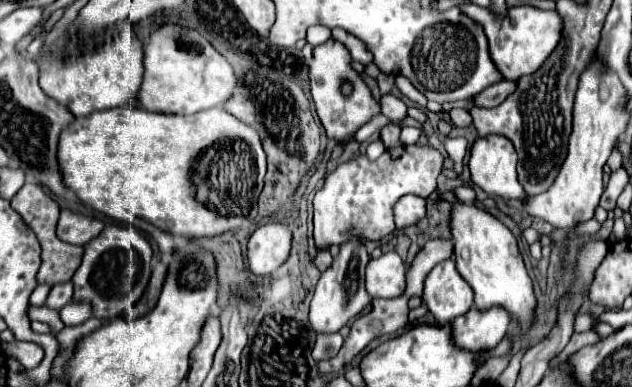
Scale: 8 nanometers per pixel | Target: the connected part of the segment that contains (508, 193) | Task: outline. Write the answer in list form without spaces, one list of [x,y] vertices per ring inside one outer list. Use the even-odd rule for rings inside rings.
[[[488,135],[488,137],[476,139],[470,161],[468,161],[472,183],[478,185],[484,193],[488,193],[490,197],[502,197],[506,203],[524,203],[528,199],[528,195],[526,195],[522,183],[518,181],[516,165],[518,165],[516,149],[514,149],[512,141],[504,135]]]

